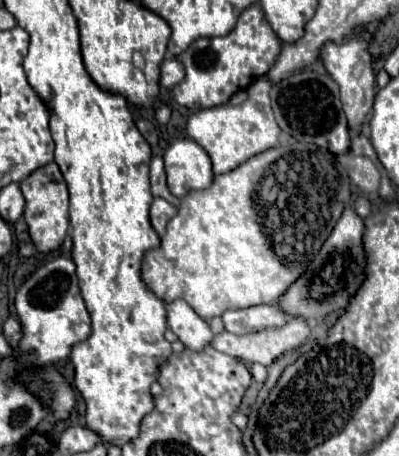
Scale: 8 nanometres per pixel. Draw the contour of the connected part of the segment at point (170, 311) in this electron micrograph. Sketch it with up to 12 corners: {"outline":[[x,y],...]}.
{"outline":[[185,299],[167,303],[167,325],[179,341],[201,351],[209,325]]}

